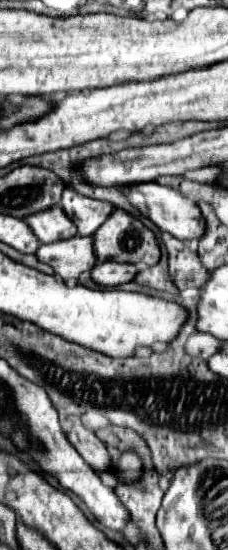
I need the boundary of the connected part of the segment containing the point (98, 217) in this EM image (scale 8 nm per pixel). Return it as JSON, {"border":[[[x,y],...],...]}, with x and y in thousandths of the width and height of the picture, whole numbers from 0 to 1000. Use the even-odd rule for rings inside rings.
{"border":[[[294,342],[276,349],[276,382],[285,389],[329,404],[346,429],[399,429],[417,418],[487,393],[504,382],[496,371],[443,367],[443,364],[399,364],[382,356],[338,353],[329,345]]]}

